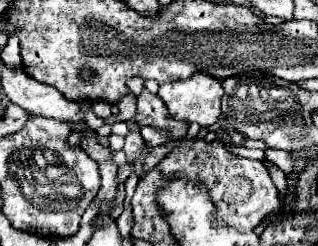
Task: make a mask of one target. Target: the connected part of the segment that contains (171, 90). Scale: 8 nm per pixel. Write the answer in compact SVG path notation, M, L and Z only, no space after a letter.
M193 74L189 80L161 84L157 96L165 102L169 114L181 122L197 122L199 126L213 126L219 116L221 82L207 74Z

